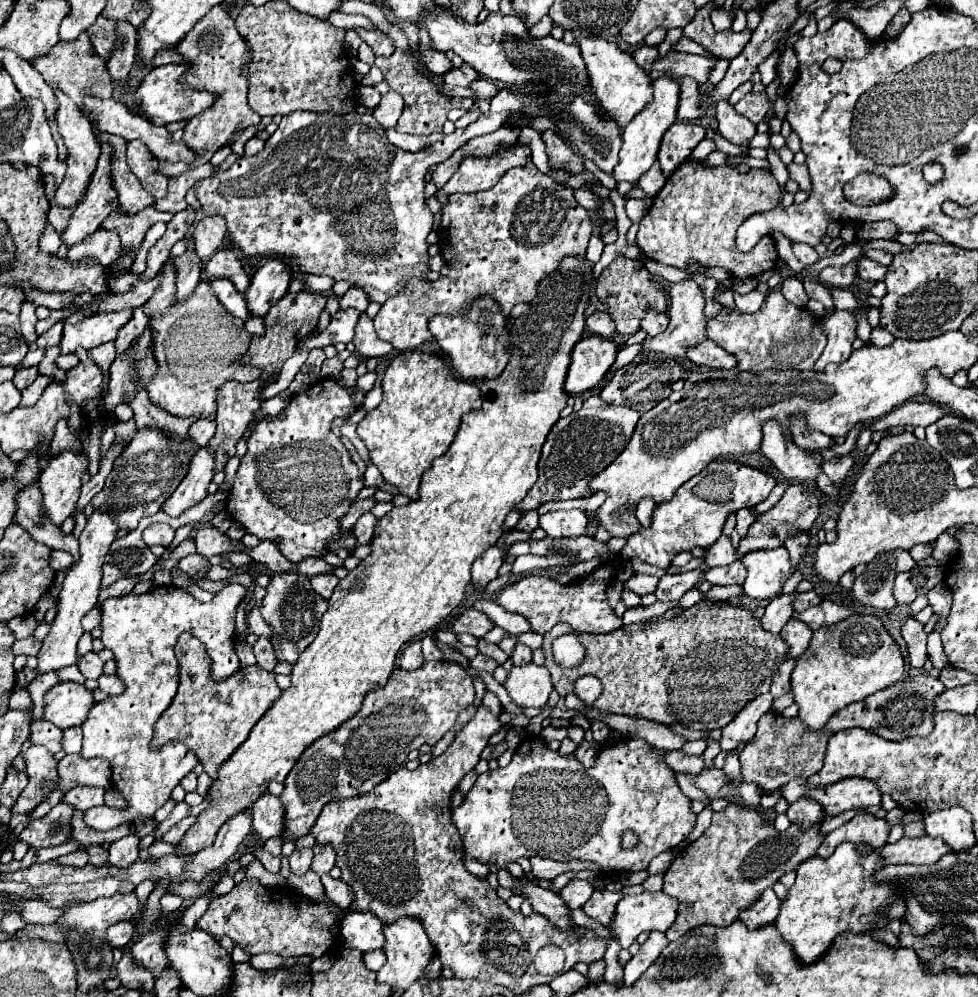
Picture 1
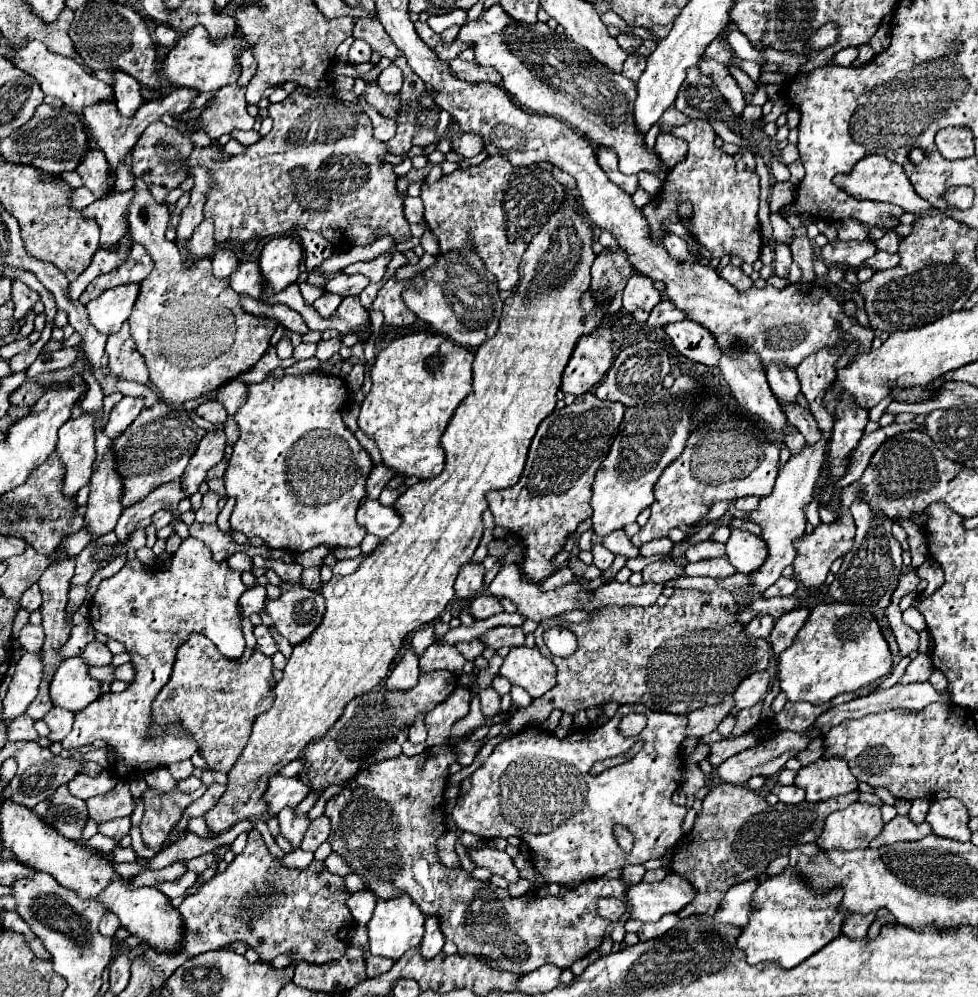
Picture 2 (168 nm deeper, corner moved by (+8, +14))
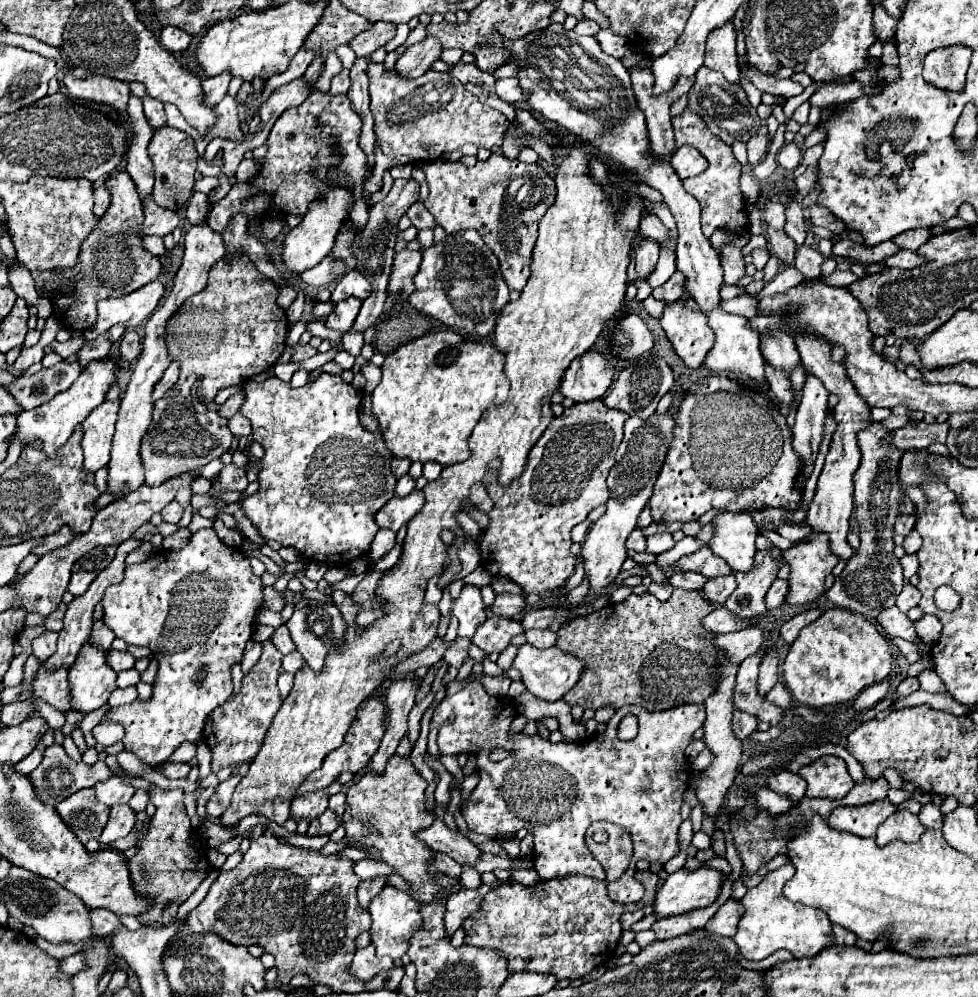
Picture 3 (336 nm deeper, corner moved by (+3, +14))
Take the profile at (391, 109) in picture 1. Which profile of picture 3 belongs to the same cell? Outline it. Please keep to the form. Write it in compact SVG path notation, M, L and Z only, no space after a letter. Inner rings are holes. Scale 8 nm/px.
M428 35L426 39L422 39L420 43L408 47L402 53L402 57L396 63L396 69L400 71L402 77L408 77L408 79L420 77L438 59L440 51L442 51L440 41L436 41L436 37L432 37L432 35Z

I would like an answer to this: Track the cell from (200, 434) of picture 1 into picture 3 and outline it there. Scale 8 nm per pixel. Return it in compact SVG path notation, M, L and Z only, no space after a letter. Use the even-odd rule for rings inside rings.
M238 391L236 395L232 395L224 405L218 407L218 413L226 419L232 419L238 411L240 411L240 405L244 403L244 391Z

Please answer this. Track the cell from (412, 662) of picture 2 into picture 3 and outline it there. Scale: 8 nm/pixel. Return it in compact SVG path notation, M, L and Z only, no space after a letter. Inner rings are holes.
M398 679L386 691L386 707L390 713L390 721L388 721L388 729L380 741L380 747L372 757L370 771L376 775L384 773L388 759L394 755L400 739L406 735L406 721L408 721L410 709L414 707L416 689L418 689L418 681Z

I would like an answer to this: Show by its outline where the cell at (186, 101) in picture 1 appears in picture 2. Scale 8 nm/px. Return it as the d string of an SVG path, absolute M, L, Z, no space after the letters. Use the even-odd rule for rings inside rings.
M197 25L197 27L193 27L193 31L183 35L179 39L179 43L165 55L165 59L161 63L163 77L173 87L187 87L197 93L219 91L221 87L235 83L235 79L239 77L239 65L235 61L235 55L239 53L241 47L249 47L249 43L245 41L241 31L233 33L231 37L227 37L221 43L213 43L207 37L207 31L201 25Z

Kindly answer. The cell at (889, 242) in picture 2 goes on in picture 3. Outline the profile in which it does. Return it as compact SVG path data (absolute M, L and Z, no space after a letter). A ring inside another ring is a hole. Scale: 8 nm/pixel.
M922 227L922 229L910 229L910 231L904 231L898 237L894 237L894 243L900 249L912 249L912 251L916 251L920 245L924 245L930 239L928 233L930 233L930 229L926 229L926 227Z

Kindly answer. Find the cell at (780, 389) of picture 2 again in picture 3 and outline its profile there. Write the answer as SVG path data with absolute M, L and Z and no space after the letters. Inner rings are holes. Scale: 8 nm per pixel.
M772 329L772 333L762 333L760 349L764 359L776 369L790 373L800 363L792 335L784 333L782 329Z

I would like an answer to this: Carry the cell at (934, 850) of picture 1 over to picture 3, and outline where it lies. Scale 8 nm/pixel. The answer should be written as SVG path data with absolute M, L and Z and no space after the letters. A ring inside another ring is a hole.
M898 809L894 815L890 815L880 827L876 835L876 843L884 847L890 841L918 841L920 835L926 831L924 825L920 825L918 817L910 813L908 809Z

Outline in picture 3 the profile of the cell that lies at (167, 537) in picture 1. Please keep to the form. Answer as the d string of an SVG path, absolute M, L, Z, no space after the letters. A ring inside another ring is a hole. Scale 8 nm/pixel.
M172 501L172 503L168 503L168 505L162 509L162 519L164 519L166 523L178 523L178 521L182 519L182 513L184 513L184 509L180 507L180 503L178 503L178 501Z

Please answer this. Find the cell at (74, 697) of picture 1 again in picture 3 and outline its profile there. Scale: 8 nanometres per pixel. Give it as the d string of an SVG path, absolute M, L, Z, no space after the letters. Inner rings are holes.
M86 641L68 673L72 705L76 711L90 713L102 707L116 685L116 671L106 665L108 651Z

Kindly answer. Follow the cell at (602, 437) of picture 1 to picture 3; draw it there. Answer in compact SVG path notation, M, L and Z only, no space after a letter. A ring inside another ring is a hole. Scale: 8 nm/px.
M600 399L590 403L576 403L570 409L564 409L560 417L552 419L542 437L530 449L522 475L512 479L508 487L498 483L496 473L488 473L484 477L486 491L494 501L494 507L488 513L490 523L482 531L482 537L478 541L482 557L480 565L488 573L518 583L524 593L556 591L566 583L576 567L576 557L570 553L570 531L574 529L574 525L582 523L594 507L604 505L610 497L606 477L610 467L614 465L614 453L622 441L622 427L626 423L626 417L628 415L624 415L622 411L608 409Z

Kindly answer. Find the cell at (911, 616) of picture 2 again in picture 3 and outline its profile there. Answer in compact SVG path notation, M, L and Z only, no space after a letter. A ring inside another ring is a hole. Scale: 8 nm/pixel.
M924 615L918 623L916 623L916 633L918 637L928 643L928 645L934 645L938 639L940 639L940 631L942 631L942 623L938 617L934 615Z

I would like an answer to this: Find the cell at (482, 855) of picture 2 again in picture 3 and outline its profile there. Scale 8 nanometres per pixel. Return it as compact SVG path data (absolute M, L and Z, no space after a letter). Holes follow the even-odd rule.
M436 819L428 829L422 829L418 833L418 839L434 851L450 855L460 865L476 865L476 859L480 857L480 849L458 831L448 829L448 825L442 819Z

